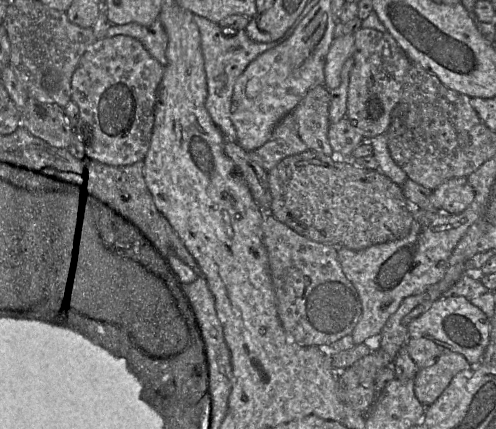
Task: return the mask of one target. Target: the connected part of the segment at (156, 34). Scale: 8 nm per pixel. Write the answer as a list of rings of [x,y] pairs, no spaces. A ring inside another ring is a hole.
[[[159,18],[150,26],[142,26],[138,23],[112,25],[107,31],[106,37],[111,38],[116,35],[127,35],[137,39],[160,64],[163,66],[167,64],[165,53],[168,37]]]

